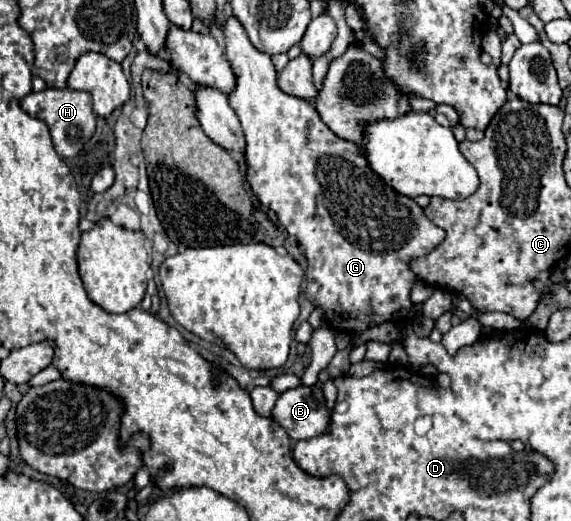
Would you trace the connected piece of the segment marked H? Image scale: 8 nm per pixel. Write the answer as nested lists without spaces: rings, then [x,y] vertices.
[[[46,88],[42,92],[30,92],[26,98],[22,98],[20,104],[32,118],[38,118],[48,124],[54,148],[62,158],[74,158],[94,134],[96,116],[92,112],[92,96],[88,96],[88,92],[78,92],[70,88]]]

